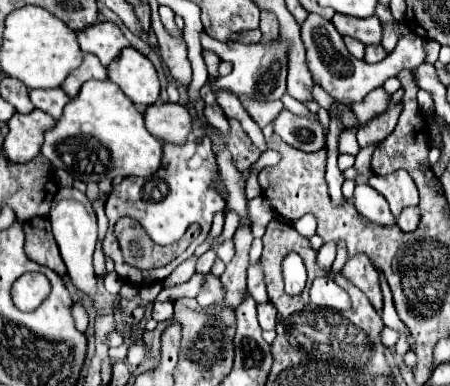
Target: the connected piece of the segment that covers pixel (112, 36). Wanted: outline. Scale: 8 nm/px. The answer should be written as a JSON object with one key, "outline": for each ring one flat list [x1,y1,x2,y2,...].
{"outline":[[95,23,83,31,77,31,77,41,83,53,93,53,107,67,123,47,127,47,125,35,115,23]]}

